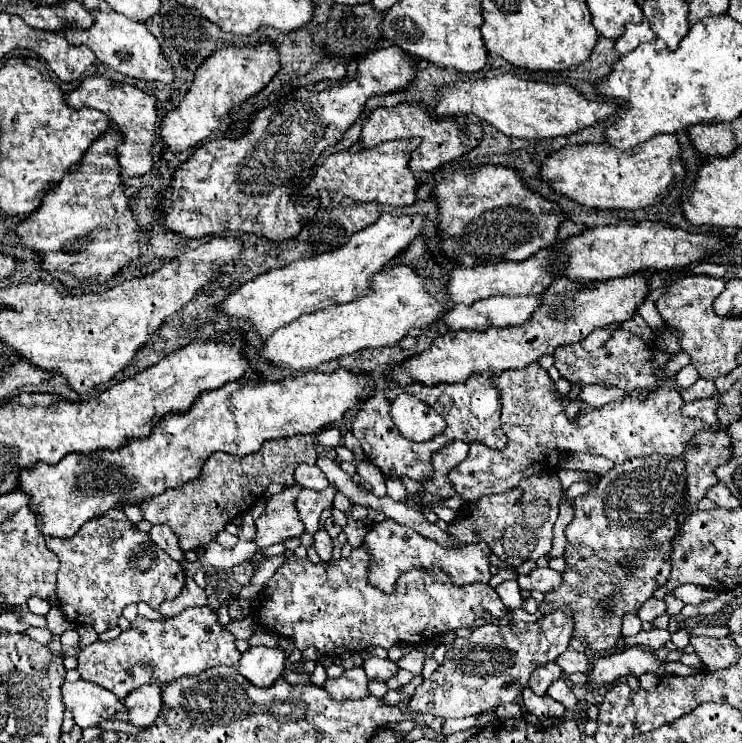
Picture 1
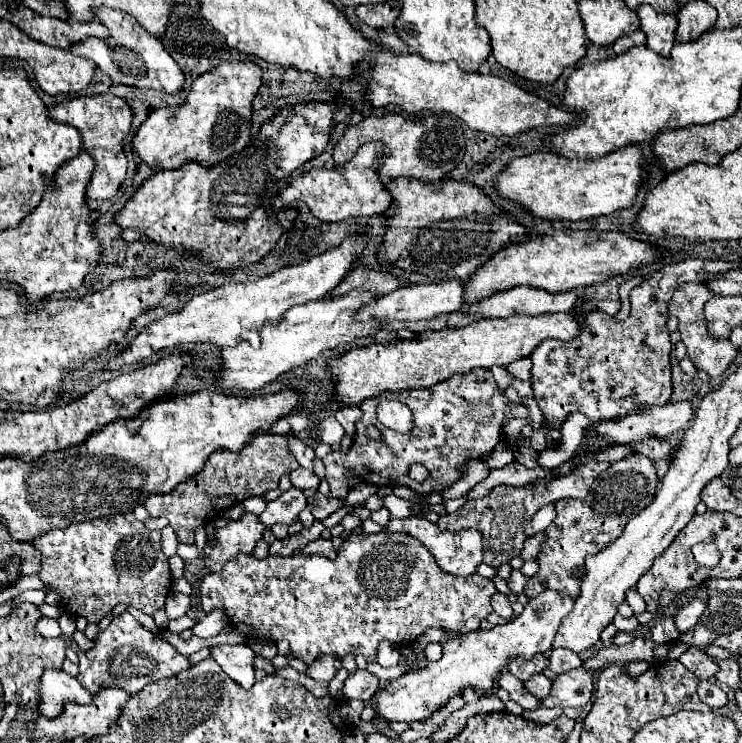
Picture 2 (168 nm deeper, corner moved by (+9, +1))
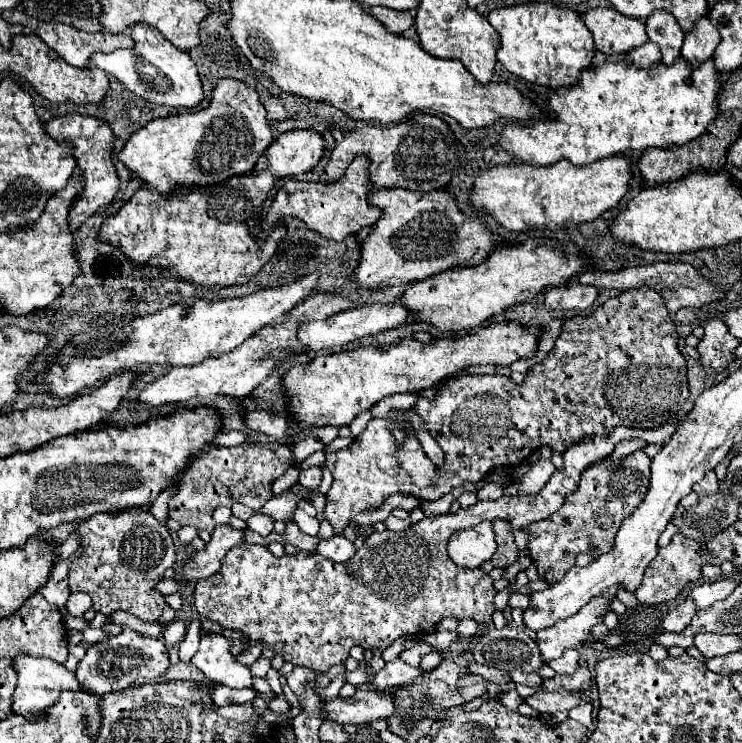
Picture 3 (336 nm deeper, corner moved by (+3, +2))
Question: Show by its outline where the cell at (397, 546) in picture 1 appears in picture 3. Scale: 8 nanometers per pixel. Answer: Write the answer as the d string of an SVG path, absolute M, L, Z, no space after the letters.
M489 520L473 528L453 532L447 542L451 560L461 568L479 568L483 562L491 560L495 548L497 544L493 536L493 524Z

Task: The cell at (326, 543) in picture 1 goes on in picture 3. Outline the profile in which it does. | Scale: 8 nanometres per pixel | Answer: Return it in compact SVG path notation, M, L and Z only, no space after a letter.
M333 536L329 540L319 540L319 544L317 544L317 552L321 556L333 560L333 562L349 560L353 556L353 550L355 550L355 546L343 536Z

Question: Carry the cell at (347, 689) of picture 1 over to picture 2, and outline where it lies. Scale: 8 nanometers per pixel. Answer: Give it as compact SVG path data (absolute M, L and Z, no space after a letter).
M357 669L355 673L351 673L345 681L343 693L349 699L361 699L361 701L369 701L375 691L379 689L379 679L375 675L371 675L369 671Z

